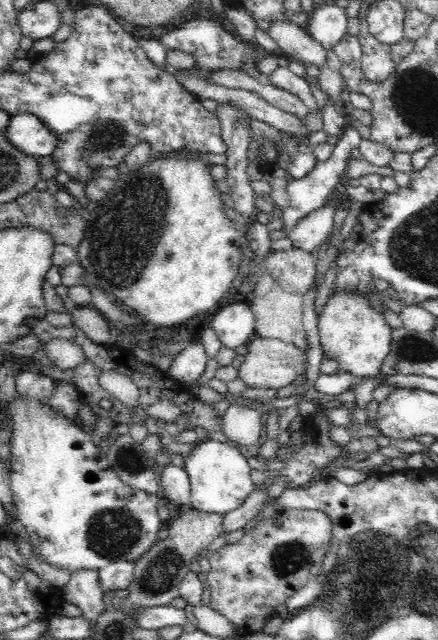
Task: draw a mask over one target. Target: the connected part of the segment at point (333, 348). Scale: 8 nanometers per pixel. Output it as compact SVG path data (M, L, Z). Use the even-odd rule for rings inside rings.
M337 293L331 296L318 319L323 356L335 360L340 369L352 377L363 379L383 373L380 367L390 352L393 331L385 322L384 315L367 305L361 296Z

